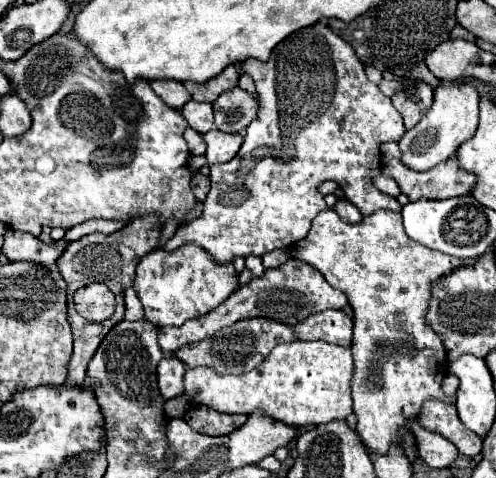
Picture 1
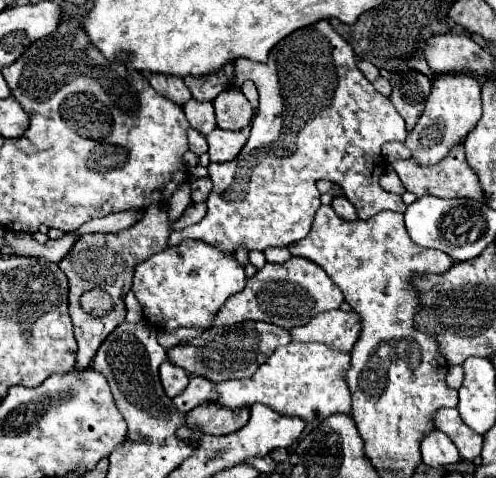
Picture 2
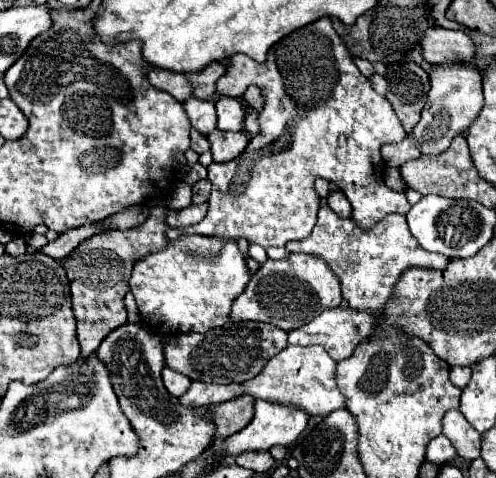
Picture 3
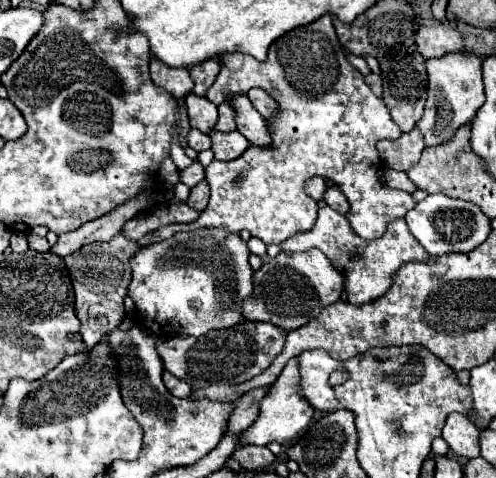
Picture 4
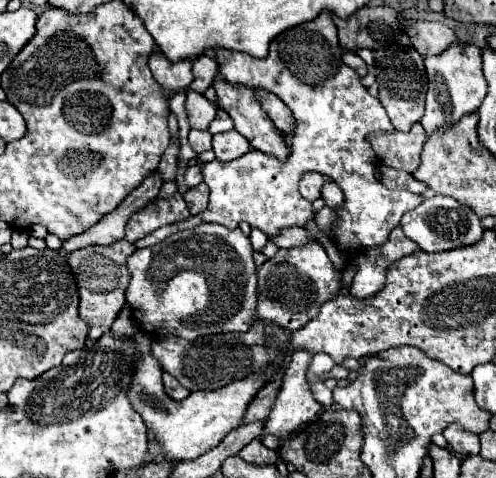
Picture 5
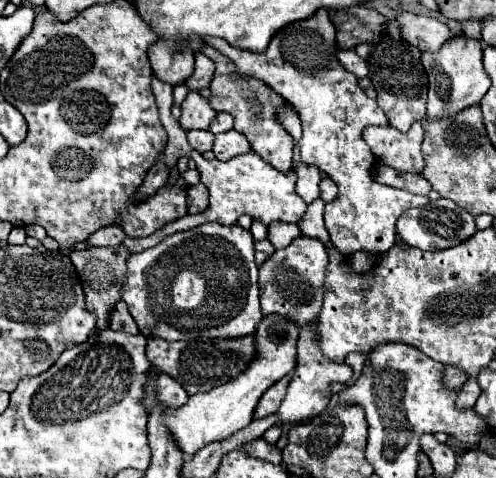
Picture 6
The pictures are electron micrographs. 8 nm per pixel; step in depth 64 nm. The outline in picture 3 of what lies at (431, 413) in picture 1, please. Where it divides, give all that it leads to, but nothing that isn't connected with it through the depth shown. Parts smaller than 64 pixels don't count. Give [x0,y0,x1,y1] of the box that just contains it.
[442,410,480,460]

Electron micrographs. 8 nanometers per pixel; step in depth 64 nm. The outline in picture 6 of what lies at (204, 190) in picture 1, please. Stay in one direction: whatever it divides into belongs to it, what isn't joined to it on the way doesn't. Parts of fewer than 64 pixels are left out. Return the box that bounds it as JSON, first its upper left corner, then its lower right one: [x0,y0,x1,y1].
[188,184,208,214]

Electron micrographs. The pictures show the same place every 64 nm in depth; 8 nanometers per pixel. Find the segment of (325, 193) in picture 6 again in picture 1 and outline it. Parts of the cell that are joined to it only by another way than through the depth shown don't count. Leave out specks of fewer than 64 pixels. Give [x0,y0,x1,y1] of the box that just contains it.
[334,200,364,224]

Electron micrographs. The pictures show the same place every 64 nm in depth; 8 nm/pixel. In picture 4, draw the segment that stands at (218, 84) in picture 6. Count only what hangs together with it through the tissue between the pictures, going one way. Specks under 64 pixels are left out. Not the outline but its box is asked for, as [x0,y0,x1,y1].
[230,94,270,146]

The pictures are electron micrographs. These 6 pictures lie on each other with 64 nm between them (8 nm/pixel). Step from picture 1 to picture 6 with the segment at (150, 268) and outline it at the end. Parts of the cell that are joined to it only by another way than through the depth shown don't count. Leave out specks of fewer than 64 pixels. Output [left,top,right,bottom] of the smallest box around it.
[122,224,262,340]

